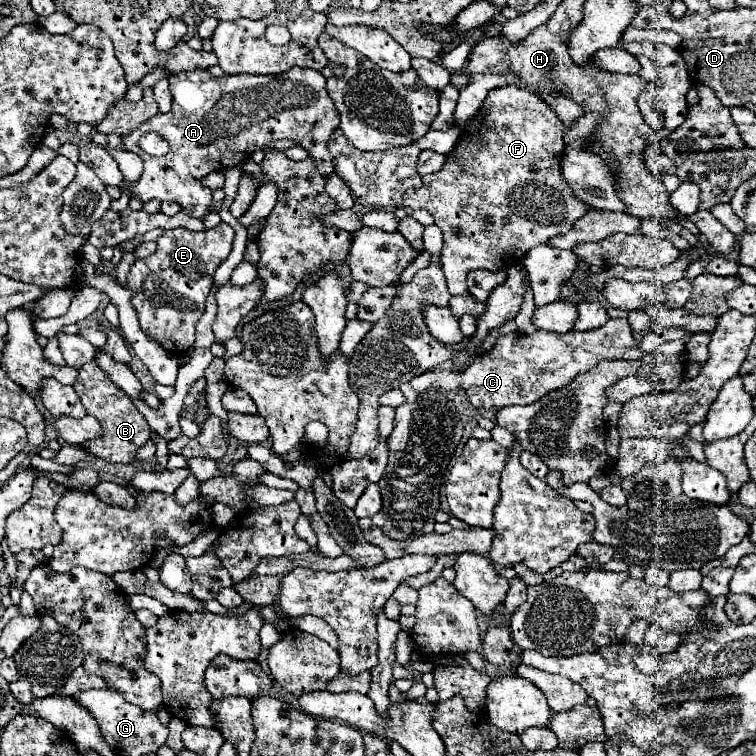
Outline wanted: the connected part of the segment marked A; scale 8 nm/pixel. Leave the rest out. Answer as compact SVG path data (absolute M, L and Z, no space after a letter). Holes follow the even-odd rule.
M292 67L278 75L224 75L216 79L208 69L182 71L172 77L172 109L164 115L156 115L144 121L138 129L122 137L126 149L138 153L144 161L144 175L132 185L132 197L142 201L176 201L182 213L190 217L204 217L212 205L210 193L200 195L200 181L212 171L224 171L250 157L256 149L266 147L272 139L292 139L304 147L314 159L322 177L334 173L332 155L326 141L340 125L340 115L328 99L326 79L316 69ZM156 131L170 143L170 153L164 157L150 157L138 147L138 139L144 133ZM194 183L196 193L194 193Z

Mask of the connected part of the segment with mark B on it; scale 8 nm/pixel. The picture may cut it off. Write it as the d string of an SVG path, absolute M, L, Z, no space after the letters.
M94 361L86 363L78 371L80 371L80 375L78 375L74 391L78 393L86 413L94 415L100 421L102 431L104 431L104 435L100 439L96 439L96 443L86 443L84 449L88 449L90 453L94 453L94 455L98 455L110 463L132 463L132 461L136 461L138 449L150 439L150 429L148 429L146 419L138 413L138 409L128 399L128 395L122 389L118 389Z

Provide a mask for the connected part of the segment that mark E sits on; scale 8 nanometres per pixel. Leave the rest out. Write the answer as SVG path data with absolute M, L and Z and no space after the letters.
M220 223L214 229L192 233L188 229L166 231L156 243L158 249L148 259L136 259L128 273L128 289L134 291L130 303L138 313L142 331L154 337L168 353L184 355L194 345L196 323L204 313L204 301L212 285L214 271L226 261L234 241L234 229Z

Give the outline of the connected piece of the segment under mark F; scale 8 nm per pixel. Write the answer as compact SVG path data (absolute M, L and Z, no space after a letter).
M506 85L488 91L484 105L462 129L462 137L456 147L446 155L446 163L438 173L424 175L420 189L408 189L404 193L404 207L426 209L434 215L436 225L442 229L444 247L440 253L440 265L452 295L466 295L466 275L472 269L508 269L524 259L524 255L536 245L548 245L552 237L570 231L572 223L580 219L588 207L580 203L560 179L560 159L564 151L564 125L550 105L528 91L526 87Z

